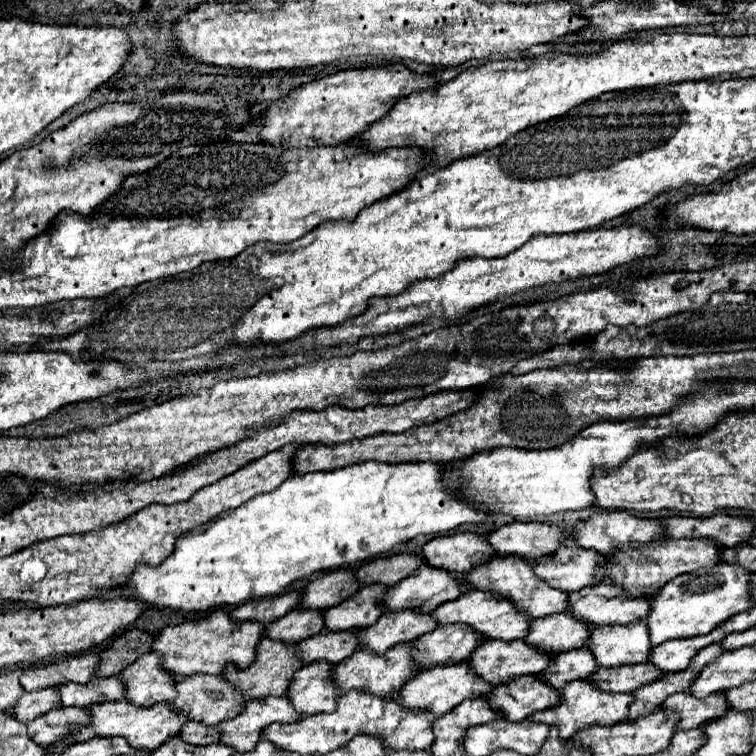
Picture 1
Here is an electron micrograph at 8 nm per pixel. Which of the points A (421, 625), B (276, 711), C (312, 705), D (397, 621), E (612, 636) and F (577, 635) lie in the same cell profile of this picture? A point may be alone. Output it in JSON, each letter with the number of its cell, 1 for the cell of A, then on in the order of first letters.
{"A":1,"B":2,"C":3,"D":1,"E":4,"F":5}

